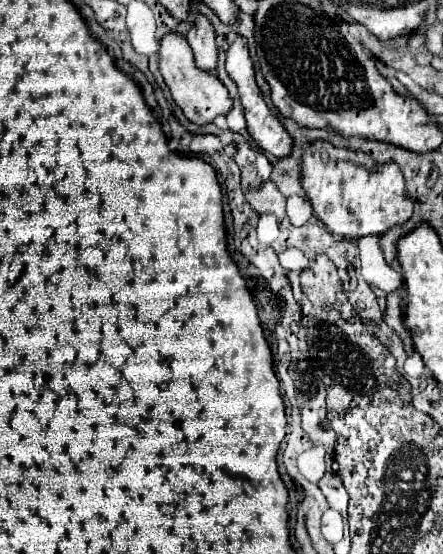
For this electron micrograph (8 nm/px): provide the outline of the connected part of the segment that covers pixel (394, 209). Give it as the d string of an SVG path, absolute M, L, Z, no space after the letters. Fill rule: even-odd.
M313 141L303 149L301 187L313 205L315 217L325 229L349 239L385 233L389 227L407 221L413 211L405 195L405 181L399 167L393 163L377 165L361 151L353 151L351 161L351 149L337 149L327 141ZM321 155L327 155L327 159Z

